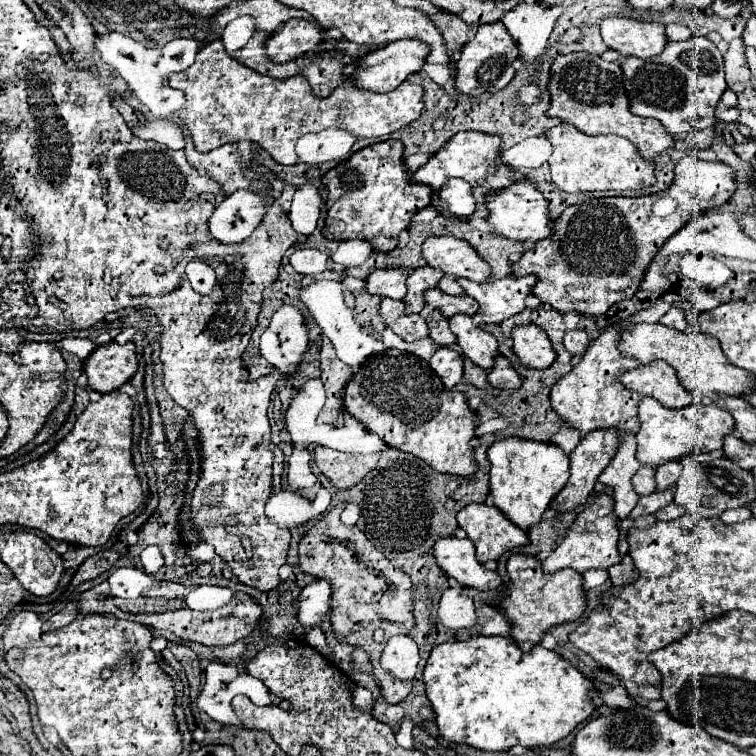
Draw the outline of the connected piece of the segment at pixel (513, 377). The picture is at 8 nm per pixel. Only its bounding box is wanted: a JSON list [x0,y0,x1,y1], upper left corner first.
[487,355,521,389]

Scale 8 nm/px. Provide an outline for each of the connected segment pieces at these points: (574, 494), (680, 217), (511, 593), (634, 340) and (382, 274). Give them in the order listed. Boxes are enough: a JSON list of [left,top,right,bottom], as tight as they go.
[[549,429,619,513],[511,157,733,315],[495,555,585,651],[619,323,755,401],[365,269,409,299]]

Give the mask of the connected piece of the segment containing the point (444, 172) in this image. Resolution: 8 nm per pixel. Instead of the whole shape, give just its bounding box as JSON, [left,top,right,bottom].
[411,131,513,217]

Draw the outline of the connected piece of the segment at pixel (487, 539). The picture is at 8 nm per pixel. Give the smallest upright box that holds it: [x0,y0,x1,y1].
[457,503,529,561]

